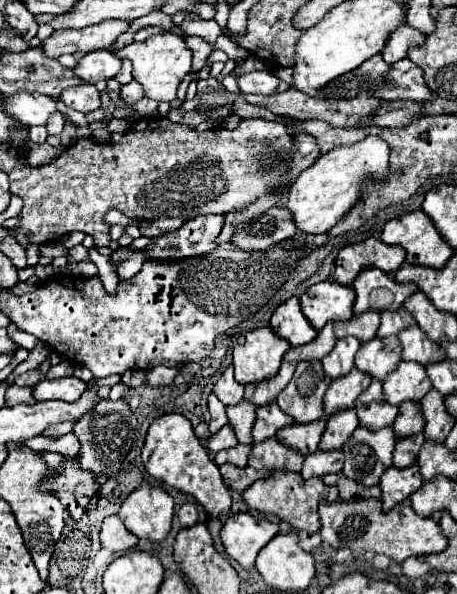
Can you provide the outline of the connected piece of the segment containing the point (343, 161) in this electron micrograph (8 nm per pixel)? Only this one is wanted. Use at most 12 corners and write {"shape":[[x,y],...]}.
{"shape":[[377,136],[319,156],[285,208],[305,234],[331,230],[387,178]]}

